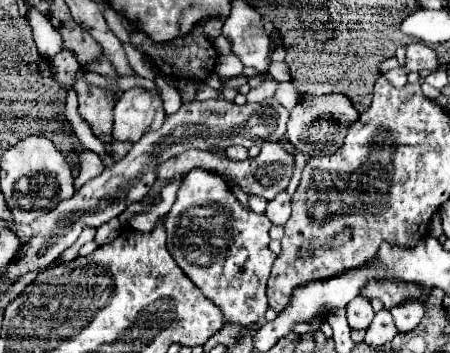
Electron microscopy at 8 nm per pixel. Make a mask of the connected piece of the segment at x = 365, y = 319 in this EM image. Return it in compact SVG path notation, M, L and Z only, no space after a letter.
M362 296L354 298L346 306L346 312L348 312L348 324L352 330L366 330L374 318L374 310L372 310L370 302Z

